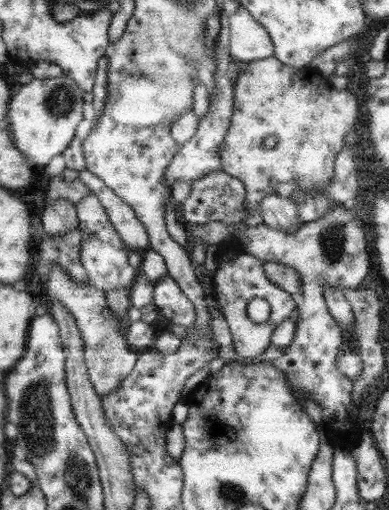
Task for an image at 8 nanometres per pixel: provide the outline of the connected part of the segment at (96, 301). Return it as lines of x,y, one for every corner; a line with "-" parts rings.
53,263
45,283
47,295
54,302
60,302
76,320
80,337
84,342
84,357
89,380
95,392
100,396
114,391
135,366
138,355
127,342
128,317
117,319
113,311
106,305
104,291
100,291
93,283
79,283
71,279
59,263

